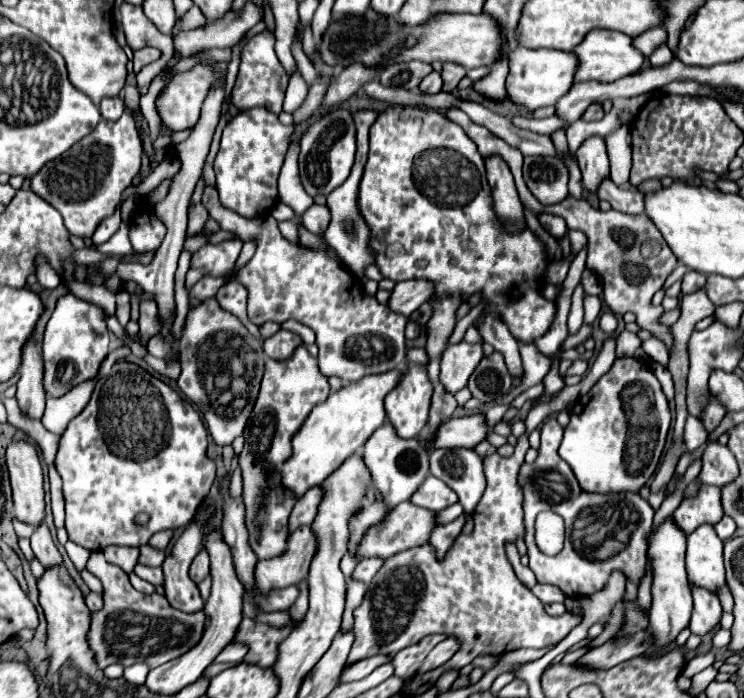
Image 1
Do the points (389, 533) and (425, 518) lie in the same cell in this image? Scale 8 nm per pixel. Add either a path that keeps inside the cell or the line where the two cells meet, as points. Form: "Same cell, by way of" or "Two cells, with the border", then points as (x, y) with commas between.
Same cell, by way of (406, 517)

